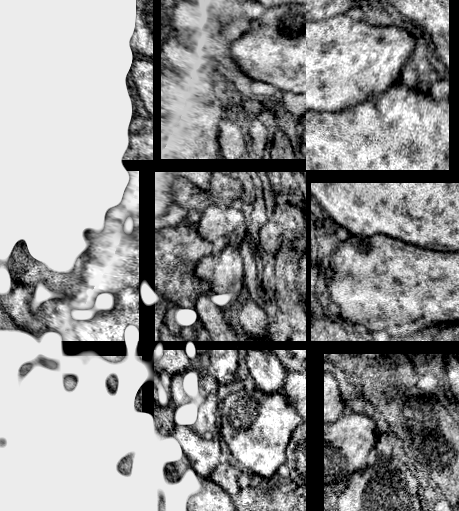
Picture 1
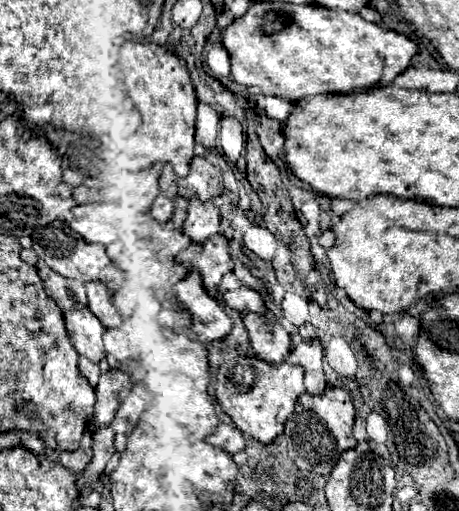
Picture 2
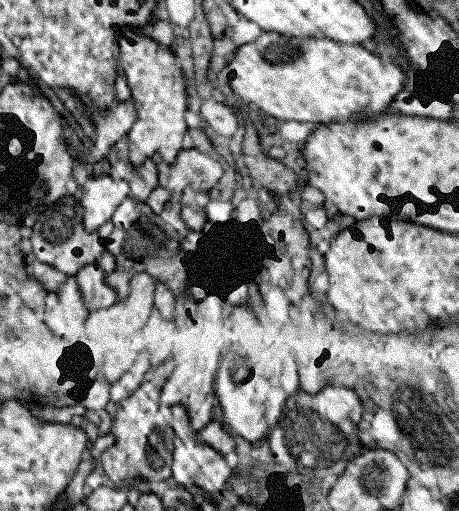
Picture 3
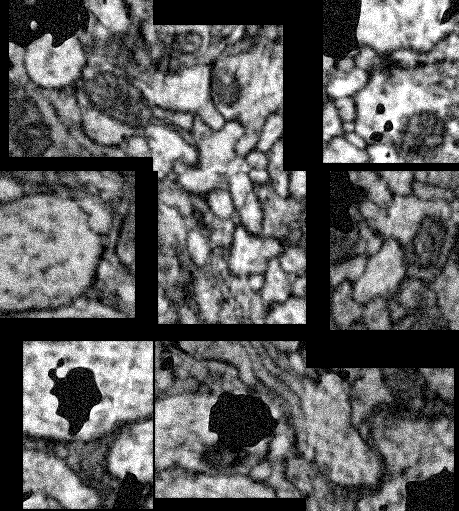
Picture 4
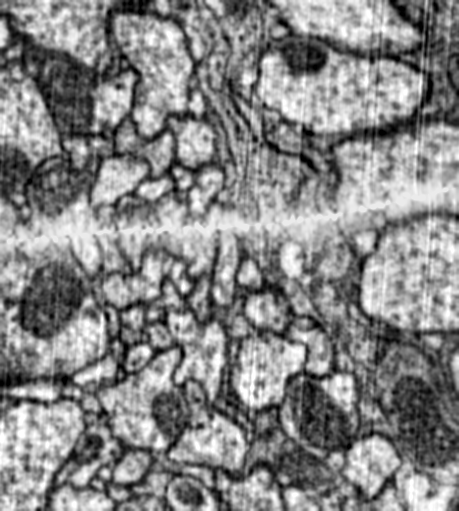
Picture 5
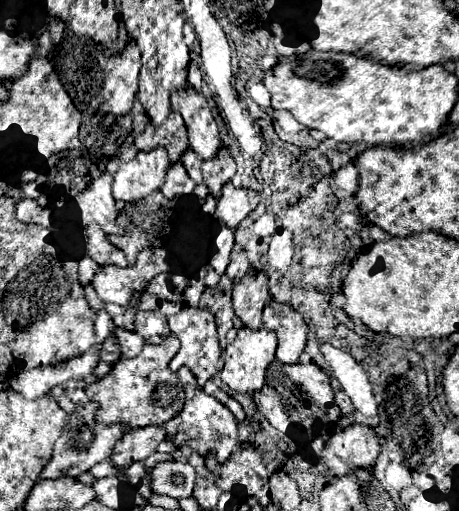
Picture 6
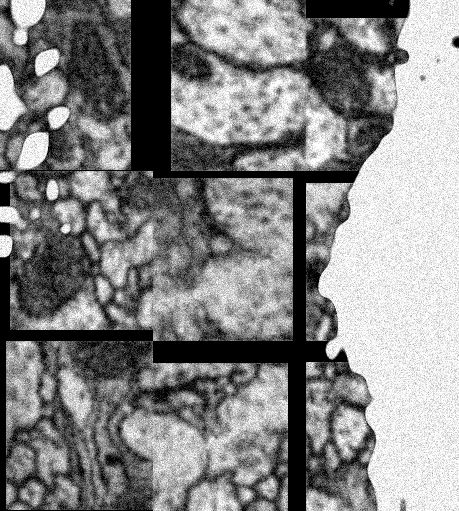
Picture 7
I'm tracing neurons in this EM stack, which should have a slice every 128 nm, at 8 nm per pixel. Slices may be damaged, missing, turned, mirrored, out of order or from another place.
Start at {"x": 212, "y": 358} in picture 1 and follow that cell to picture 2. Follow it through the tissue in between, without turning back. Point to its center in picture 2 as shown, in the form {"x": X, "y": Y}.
{"x": 209, "y": 324}

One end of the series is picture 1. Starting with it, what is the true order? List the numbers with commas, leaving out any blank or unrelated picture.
1, 2, 3, 4, 5, 6, 7

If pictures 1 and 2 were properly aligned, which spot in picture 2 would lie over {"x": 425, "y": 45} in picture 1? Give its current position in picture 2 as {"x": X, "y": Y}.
{"x": 417, "y": 46}

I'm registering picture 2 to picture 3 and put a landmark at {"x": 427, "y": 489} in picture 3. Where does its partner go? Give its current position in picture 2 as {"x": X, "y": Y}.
{"x": 409, "y": 489}

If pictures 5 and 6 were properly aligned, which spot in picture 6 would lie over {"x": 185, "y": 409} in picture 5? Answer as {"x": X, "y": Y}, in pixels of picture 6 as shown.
{"x": 180, "y": 405}

